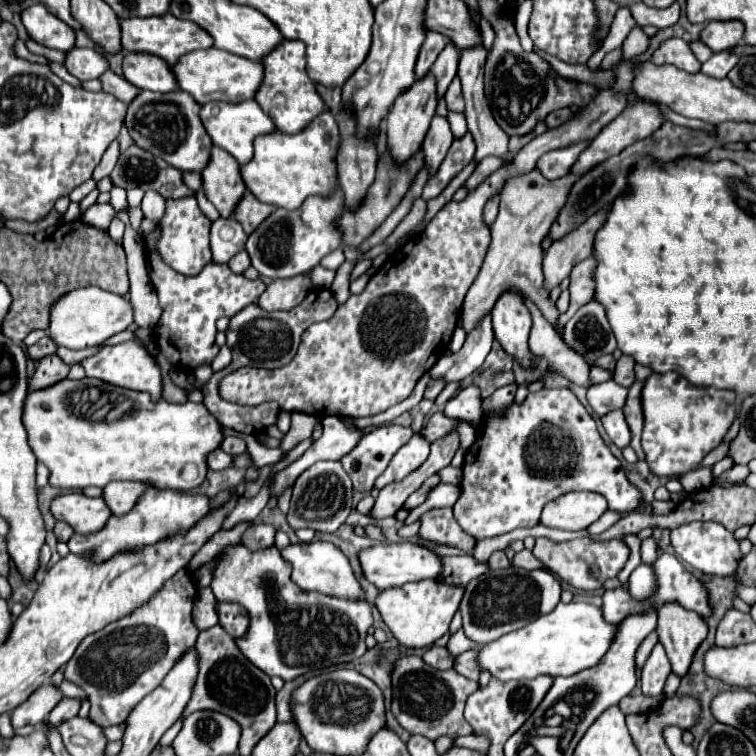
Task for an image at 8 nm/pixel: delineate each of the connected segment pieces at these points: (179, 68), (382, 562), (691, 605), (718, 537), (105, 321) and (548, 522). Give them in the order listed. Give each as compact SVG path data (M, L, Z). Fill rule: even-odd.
M206 49L206 51L194 51L182 55L182 59L172 67L178 85L182 91L190 93L198 103L208 103L208 101L228 101L228 103L238 103L246 99L254 99L258 93L258 87L262 83L264 67L262 63L254 63L246 57L232 55L222 49Z
M402 541L394 545L376 545L370 549L364 549L360 553L360 563L364 569L364 575L370 583L374 583L378 589L390 589L390 587L400 587L406 583L422 581L422 579L436 579L440 577L444 565L442 557L434 553L430 547L412 543L412 541Z
M662 553L656 559L658 575L658 593L654 595L654 605L660 607L668 601L678 601L686 609L700 613L702 617L710 615L708 595L704 585L686 571L686 567L670 553Z
M694 521L672 529L672 547L684 563L714 577L728 577L736 573L738 565L744 561L738 541L734 539L734 533L726 531L726 527L714 521Z
M80 287L68 291L66 295L58 297L50 307L50 323L48 323L48 337L54 343L68 349L86 349L106 341L110 335L124 331L132 325L132 305L128 299L118 297L116 293L98 289L98 287Z
M566 493L546 503L540 523L550 529L582 531L608 509L606 499L598 493Z

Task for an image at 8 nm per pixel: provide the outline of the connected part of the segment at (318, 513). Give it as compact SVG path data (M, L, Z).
M320 461L306 469L292 487L292 501L288 511L288 525L292 529L314 529L334 533L350 515L352 509L352 481L338 461Z

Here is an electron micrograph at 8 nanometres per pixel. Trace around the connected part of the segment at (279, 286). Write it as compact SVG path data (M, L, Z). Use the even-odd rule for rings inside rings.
M298 275L292 279L274 279L258 299L258 307L262 307L264 311L294 309L310 289L312 283L310 279L306 279L306 275Z

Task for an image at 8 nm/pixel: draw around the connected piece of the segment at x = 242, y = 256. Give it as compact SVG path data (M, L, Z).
M240 251L240 253L236 253L236 255L228 261L228 265L230 265L230 269L232 269L234 273L244 273L244 271L250 267L250 257L246 255L246 251Z

